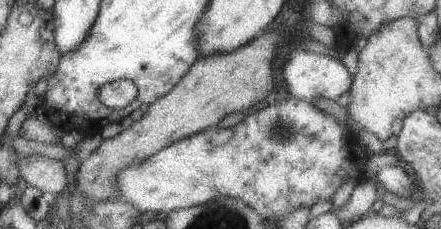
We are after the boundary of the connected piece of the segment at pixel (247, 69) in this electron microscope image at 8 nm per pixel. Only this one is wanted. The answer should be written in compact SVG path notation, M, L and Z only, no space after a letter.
M268 29L251 43L231 53L217 53L196 60L182 80L160 100L149 106L140 120L114 138L103 140L97 151L91 152L79 164L76 188L89 201L101 203L119 196L117 176L129 164L140 163L161 148L174 144L187 136L218 126L230 112L246 110L260 102L274 90L272 59L280 44L280 34Z

